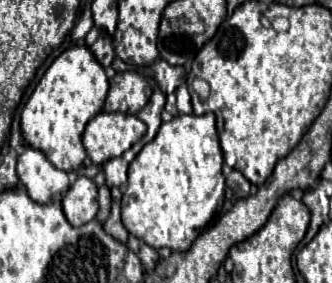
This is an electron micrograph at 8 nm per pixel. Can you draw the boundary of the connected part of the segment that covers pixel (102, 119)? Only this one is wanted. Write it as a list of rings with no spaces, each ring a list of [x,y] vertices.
[[[100,112],[88,122],[82,140],[88,158],[102,166],[110,158],[122,156],[144,134],[146,124],[142,124],[142,120],[138,120],[134,114]]]

